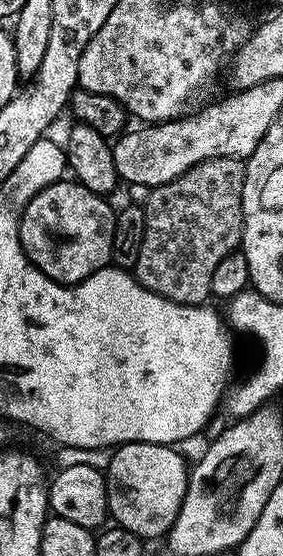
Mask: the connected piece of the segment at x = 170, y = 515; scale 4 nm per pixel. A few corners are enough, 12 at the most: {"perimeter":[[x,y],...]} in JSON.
{"perimeter":[[125,442],[105,471],[110,517],[162,539],[189,462],[175,446]]}

